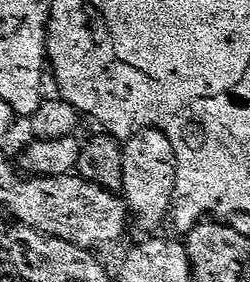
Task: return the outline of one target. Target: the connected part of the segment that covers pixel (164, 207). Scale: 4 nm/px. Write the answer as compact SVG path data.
M144 128L122 143L123 189L121 197L129 211L130 225L139 234L151 236L171 213L171 201L175 195L175 153L173 144L159 130Z

